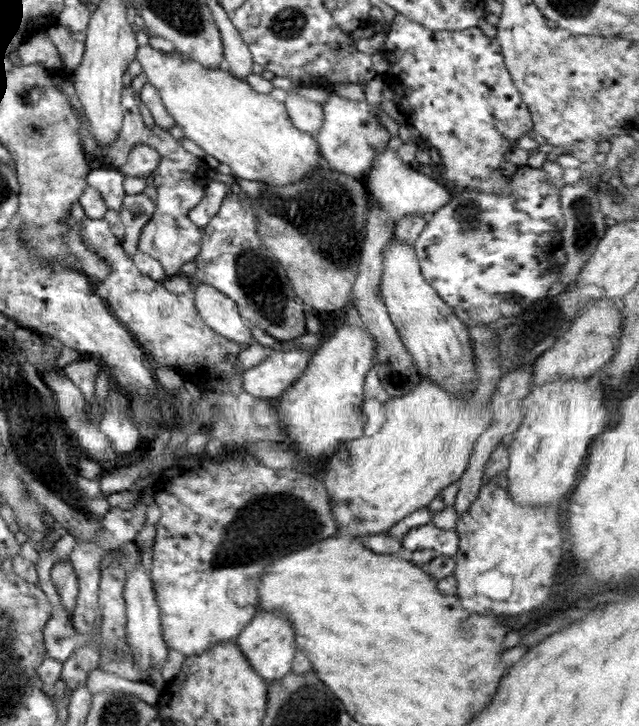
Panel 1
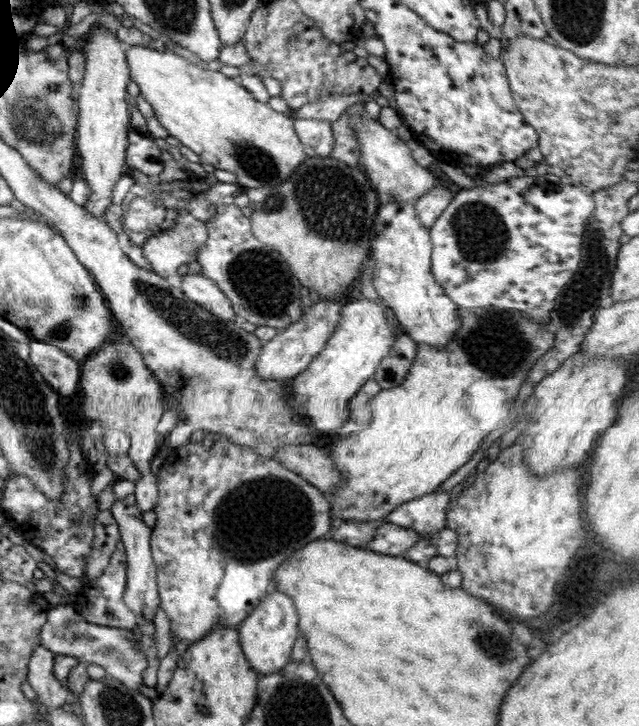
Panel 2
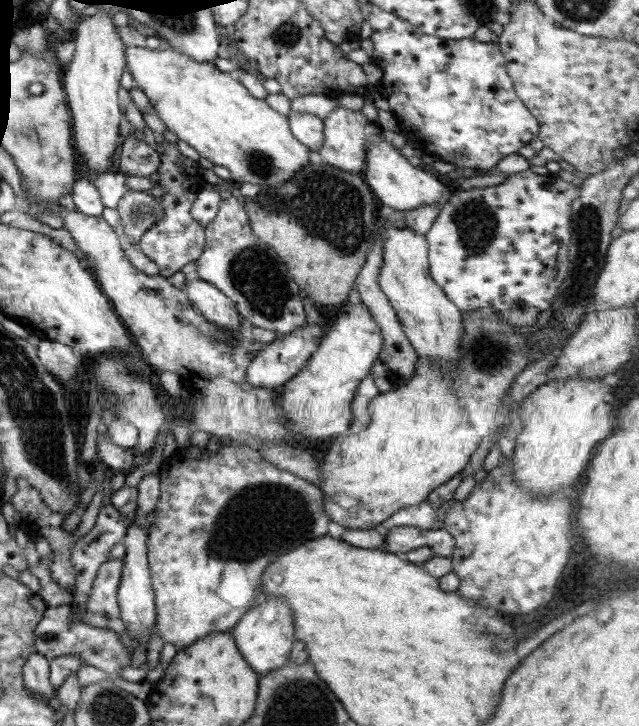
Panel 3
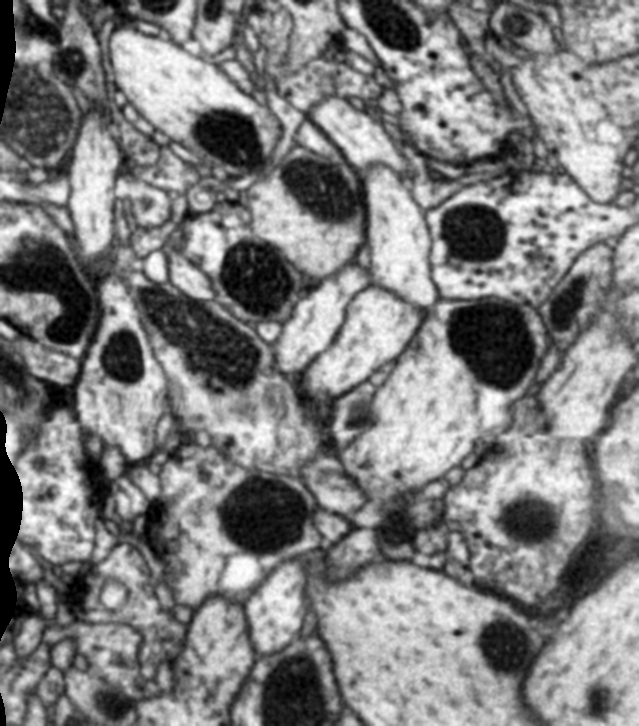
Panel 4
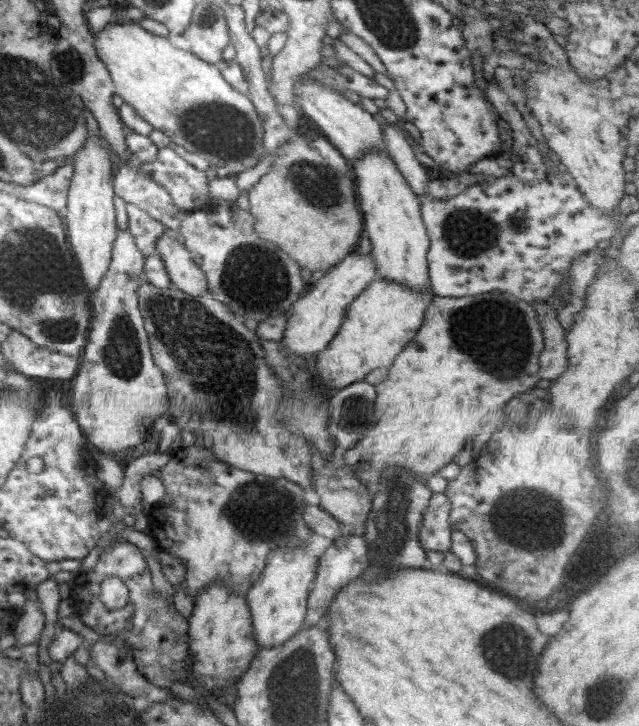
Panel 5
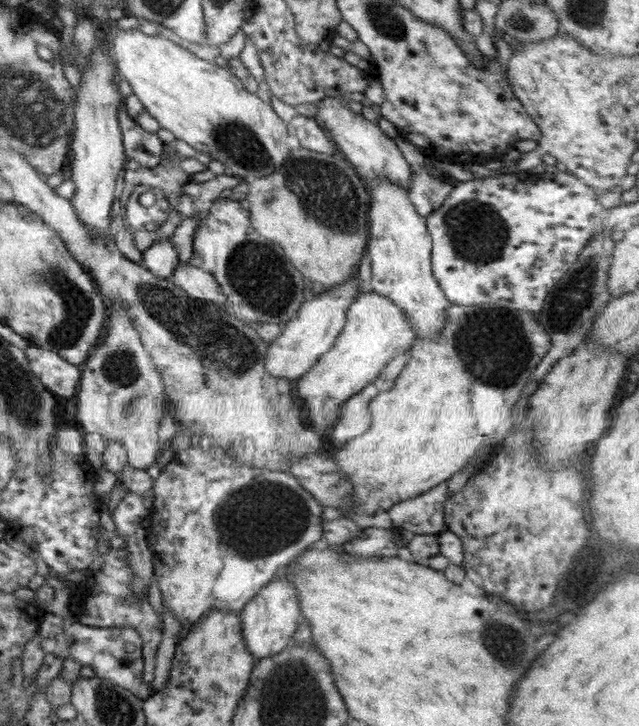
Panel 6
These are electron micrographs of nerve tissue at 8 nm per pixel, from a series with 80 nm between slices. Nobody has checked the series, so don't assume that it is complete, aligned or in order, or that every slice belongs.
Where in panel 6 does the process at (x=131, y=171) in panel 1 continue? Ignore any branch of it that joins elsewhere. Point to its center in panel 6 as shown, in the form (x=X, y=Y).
(x=147, y=148)

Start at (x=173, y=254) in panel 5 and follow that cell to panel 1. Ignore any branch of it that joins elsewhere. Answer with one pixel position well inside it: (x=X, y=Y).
(x=219, y=312)

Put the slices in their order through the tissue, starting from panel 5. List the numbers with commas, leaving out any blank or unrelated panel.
5, 4, 6, 2, 3, 1

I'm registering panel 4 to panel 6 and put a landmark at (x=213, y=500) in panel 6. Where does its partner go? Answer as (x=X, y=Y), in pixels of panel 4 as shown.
(x=216, y=497)

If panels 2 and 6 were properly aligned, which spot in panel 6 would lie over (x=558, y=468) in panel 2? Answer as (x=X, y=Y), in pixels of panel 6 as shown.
(x=555, y=479)

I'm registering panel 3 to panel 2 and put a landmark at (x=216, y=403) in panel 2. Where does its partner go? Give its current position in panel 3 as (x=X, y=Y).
(x=219, y=406)

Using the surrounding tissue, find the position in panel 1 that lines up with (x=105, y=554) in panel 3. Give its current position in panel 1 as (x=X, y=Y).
(x=106, y=556)

